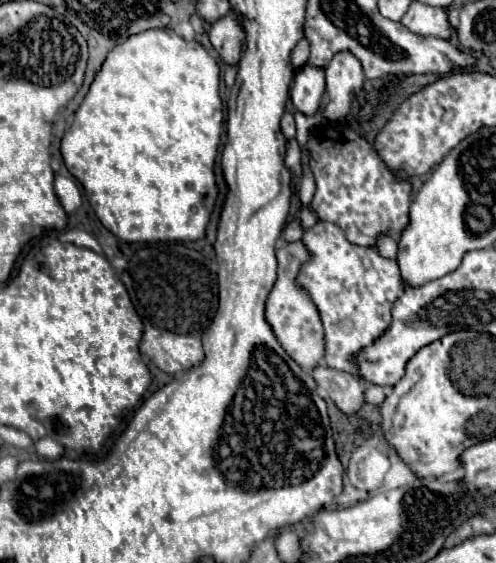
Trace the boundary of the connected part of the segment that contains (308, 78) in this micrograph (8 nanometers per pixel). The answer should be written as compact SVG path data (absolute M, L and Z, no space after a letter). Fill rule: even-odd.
M300 67L294 77L294 85L290 89L290 99L296 111L312 117L320 109L320 101L324 95L324 69L318 67Z

